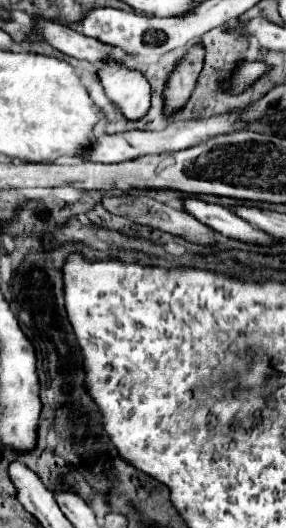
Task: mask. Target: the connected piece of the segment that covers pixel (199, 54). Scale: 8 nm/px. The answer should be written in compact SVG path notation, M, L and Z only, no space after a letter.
M193 47L187 57L179 63L179 67L171 73L167 85L165 85L165 107L167 107L167 115L181 109L185 105L185 101L189 99L197 75L201 71L203 65L203 49L201 47Z

